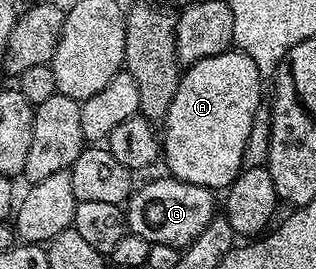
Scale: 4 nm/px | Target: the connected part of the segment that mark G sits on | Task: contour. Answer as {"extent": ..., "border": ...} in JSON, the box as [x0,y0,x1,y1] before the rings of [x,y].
{"extent":[127,174,215,250],"border":[[[168,174],[162,176],[162,180],[153,180],[150,184],[143,185],[142,188],[140,185],[129,197],[127,201],[127,228],[128,231],[139,234],[139,238],[147,238],[150,245],[164,242],[167,246],[175,246],[184,250],[189,247],[191,242],[195,242],[195,238],[199,238],[199,234],[203,234],[207,222],[213,220],[215,215],[213,196],[215,196],[215,192],[212,188],[204,188],[203,186],[195,186],[191,182],[174,180]]]}

